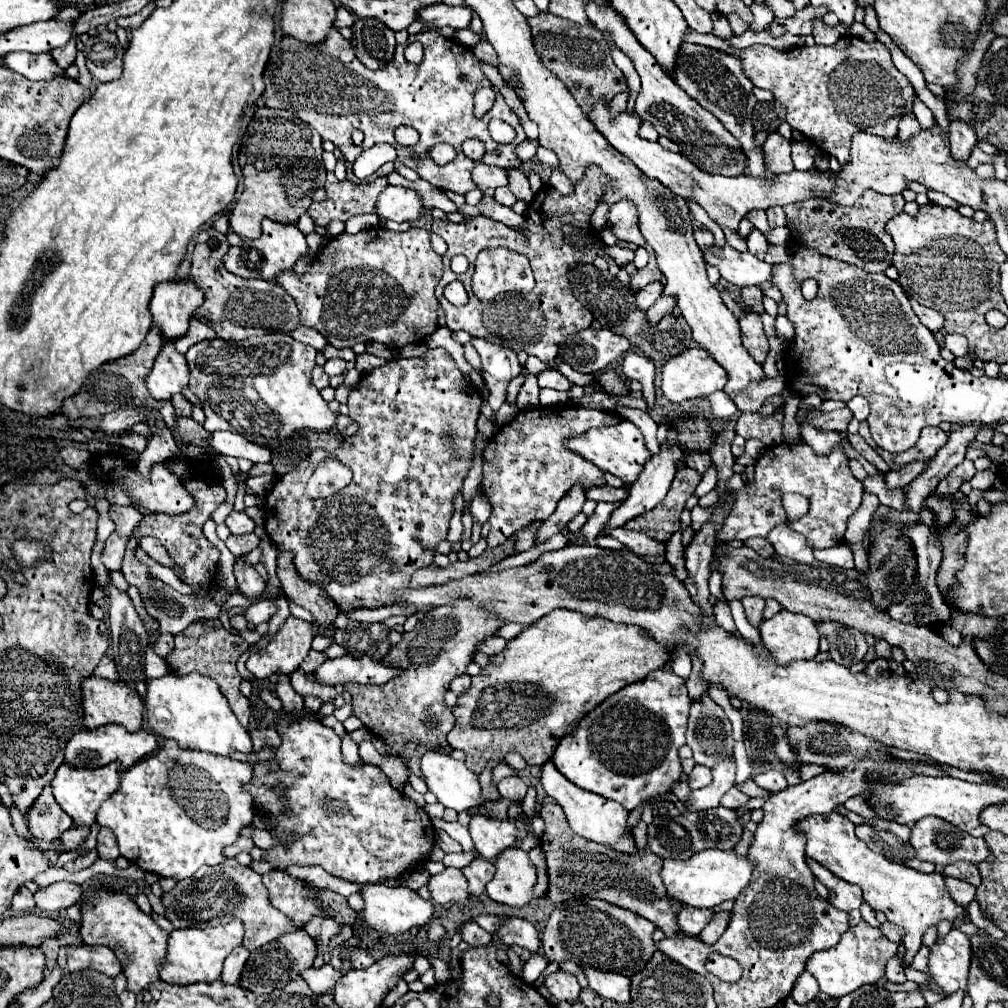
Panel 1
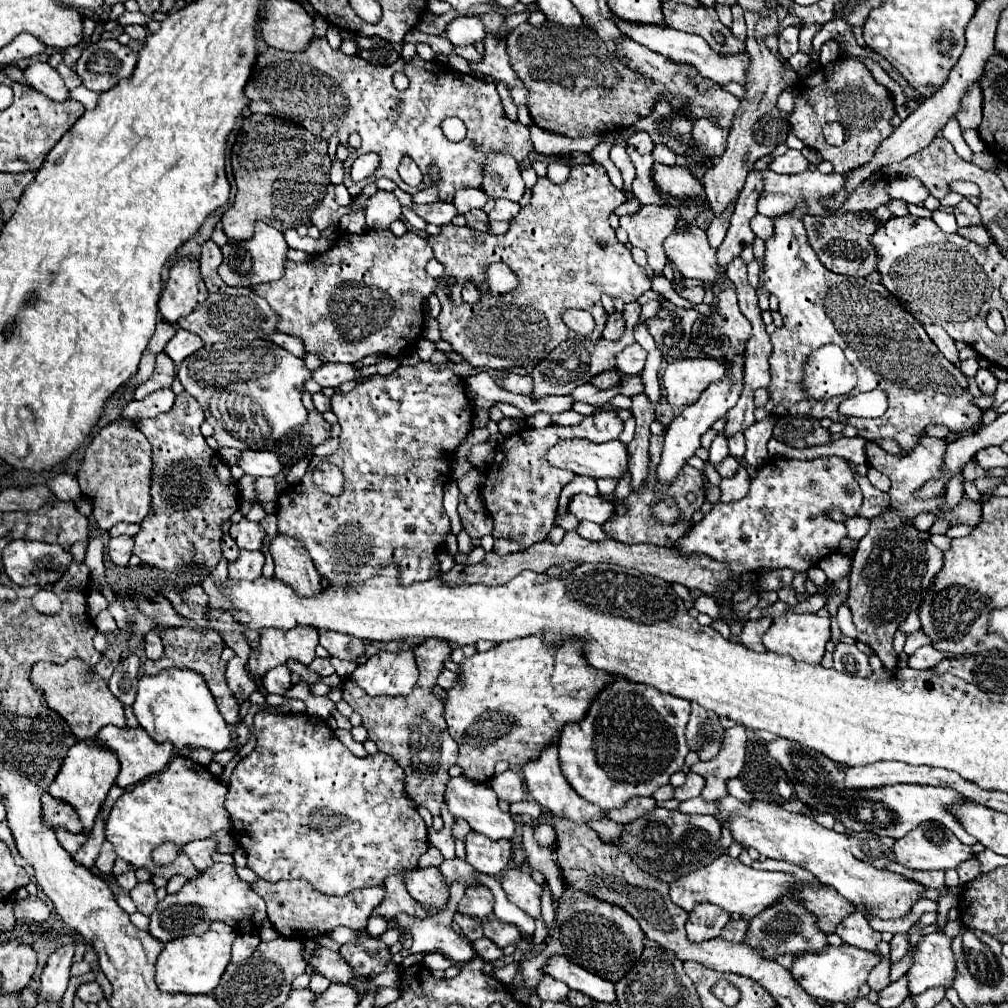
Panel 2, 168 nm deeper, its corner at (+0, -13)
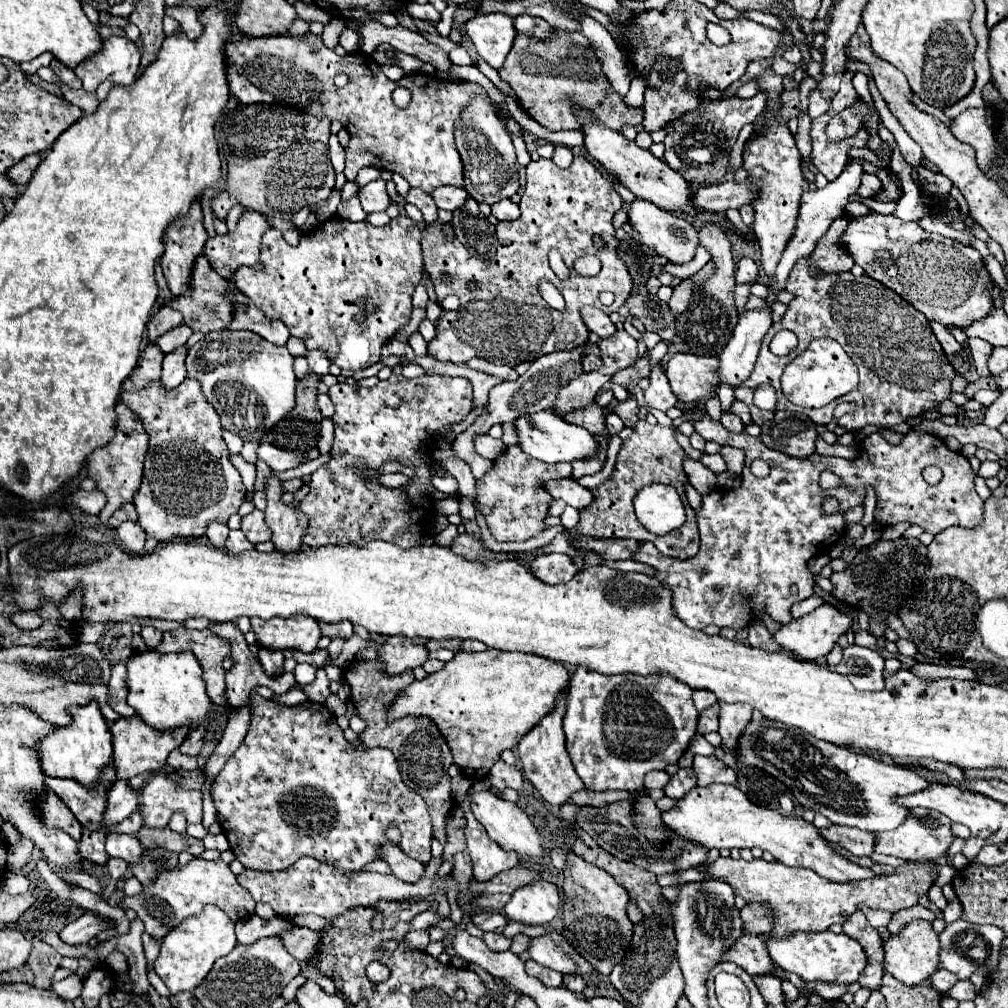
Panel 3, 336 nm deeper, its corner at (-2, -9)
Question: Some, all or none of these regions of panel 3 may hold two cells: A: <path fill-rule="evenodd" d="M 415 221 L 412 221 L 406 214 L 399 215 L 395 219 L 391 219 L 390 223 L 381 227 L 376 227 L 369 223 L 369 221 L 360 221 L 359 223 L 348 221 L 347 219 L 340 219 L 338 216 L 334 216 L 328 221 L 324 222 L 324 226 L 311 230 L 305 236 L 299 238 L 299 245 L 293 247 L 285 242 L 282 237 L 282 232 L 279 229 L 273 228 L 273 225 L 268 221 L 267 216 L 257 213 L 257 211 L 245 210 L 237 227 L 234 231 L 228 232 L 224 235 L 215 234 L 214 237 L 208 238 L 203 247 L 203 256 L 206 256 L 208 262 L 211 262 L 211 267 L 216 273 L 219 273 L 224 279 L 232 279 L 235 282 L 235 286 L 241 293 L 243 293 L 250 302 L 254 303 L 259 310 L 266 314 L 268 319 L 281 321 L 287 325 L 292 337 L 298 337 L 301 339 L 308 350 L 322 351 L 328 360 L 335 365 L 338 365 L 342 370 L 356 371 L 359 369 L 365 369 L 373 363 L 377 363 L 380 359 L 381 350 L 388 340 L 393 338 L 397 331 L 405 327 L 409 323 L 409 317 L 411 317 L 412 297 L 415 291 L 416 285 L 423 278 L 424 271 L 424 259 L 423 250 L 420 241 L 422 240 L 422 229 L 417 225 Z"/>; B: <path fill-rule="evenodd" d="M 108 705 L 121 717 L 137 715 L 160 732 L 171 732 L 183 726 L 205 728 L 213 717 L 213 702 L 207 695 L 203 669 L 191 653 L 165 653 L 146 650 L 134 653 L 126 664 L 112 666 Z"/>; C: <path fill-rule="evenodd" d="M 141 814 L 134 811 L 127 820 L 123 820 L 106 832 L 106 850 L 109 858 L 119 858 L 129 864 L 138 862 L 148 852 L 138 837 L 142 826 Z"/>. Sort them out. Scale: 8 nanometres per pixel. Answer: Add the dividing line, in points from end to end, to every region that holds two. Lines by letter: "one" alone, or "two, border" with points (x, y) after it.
A: two, border (272, 228), (269, 228), (261, 237), (259, 260), (252, 265), (239, 266), (231, 277)
B: two, border (126, 664), (126, 702), (136, 714)
C: two, border (109, 831), (123, 833), (137, 833)

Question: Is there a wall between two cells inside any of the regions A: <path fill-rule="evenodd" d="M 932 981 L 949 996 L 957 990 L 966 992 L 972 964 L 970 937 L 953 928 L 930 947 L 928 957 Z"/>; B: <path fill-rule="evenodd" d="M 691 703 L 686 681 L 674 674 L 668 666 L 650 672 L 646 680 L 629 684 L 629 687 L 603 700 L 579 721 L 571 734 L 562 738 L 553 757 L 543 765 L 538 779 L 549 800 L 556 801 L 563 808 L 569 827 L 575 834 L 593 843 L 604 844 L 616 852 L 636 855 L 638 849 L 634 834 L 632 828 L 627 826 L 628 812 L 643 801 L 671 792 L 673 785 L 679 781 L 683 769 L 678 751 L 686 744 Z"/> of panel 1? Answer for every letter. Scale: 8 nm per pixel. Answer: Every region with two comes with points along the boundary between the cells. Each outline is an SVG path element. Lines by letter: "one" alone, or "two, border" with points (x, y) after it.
A: one
B: two, border (549, 759), (556, 769), (577, 786), (612, 799), (620, 803), (628, 811)

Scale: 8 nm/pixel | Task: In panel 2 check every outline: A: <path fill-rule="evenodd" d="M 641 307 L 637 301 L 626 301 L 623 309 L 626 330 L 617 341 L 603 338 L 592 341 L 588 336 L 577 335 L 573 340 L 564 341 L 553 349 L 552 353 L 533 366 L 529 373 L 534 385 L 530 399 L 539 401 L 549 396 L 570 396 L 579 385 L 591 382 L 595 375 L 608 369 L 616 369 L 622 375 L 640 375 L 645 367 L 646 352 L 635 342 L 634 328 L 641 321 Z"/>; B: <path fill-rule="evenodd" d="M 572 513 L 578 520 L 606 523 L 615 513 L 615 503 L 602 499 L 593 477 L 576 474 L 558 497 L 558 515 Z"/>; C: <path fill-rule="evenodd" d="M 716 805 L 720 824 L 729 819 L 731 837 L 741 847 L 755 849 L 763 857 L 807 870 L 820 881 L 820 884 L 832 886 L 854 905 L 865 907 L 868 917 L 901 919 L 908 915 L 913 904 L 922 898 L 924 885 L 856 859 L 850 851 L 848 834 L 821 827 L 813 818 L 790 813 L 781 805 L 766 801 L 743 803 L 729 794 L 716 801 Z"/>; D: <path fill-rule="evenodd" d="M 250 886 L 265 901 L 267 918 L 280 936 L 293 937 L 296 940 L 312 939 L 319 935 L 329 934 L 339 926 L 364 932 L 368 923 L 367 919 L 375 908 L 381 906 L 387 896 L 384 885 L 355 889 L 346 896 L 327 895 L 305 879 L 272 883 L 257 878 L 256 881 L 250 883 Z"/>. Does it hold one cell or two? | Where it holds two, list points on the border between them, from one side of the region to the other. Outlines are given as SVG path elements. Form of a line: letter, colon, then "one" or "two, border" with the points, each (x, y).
A: two, border (635, 342), (625, 346), (613, 358), (616, 368)
B: two, border (598, 494), (575, 493), (568, 500), (568, 511)
C: one
D: one

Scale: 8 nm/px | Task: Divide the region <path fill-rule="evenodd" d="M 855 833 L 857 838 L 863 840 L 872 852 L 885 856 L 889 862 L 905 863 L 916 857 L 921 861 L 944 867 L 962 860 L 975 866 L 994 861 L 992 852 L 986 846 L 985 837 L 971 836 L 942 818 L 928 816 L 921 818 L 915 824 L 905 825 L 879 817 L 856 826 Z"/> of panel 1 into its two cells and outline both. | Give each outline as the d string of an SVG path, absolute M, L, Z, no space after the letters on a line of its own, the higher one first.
M928 816L910 825L911 844L916 848L916 858L921 861L931 862L937 866L944 867L964 860L975 866L981 863L994 861L994 856L989 847L986 846L985 837L974 837L953 826L950 822Z
M879 817L856 826L855 833L872 852L885 856L889 862L905 863L916 857L916 848L910 841L910 825Z

